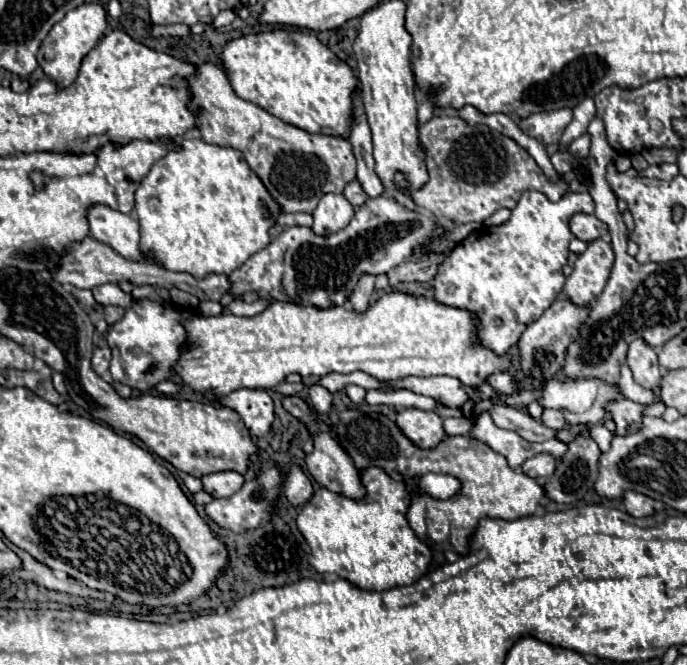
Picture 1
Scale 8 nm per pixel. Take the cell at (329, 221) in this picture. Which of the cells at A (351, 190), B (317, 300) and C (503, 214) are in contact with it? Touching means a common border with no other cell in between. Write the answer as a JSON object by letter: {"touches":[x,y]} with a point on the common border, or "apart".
{"A":{"touches":[348,201]},"B":{"touches":[336,231]},"C":"apart"}

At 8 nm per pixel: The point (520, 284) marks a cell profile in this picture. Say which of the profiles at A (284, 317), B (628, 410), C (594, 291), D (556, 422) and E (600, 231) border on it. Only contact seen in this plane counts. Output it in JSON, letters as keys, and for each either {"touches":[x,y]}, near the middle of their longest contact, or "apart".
{"A":{"touches":[477,326]},"B":"apart","C":{"touches":[563,285]},"D":"apart","E":{"touches":[571,218]}}

